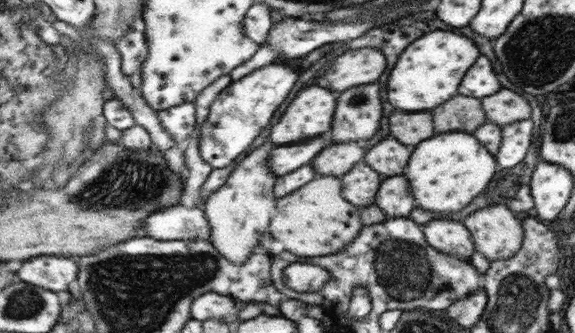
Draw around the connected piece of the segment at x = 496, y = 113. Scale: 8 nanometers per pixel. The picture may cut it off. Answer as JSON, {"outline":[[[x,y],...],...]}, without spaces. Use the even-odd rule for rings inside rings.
{"outline":[[[499,89],[481,101],[485,101],[485,113],[489,113],[489,121],[495,125],[530,119],[531,109],[527,100],[509,89]]]}

